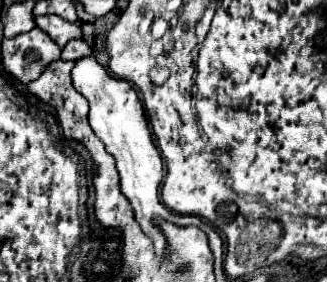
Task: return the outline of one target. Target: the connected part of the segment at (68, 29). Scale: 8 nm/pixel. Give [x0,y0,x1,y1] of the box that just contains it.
[35,16,83,48]

